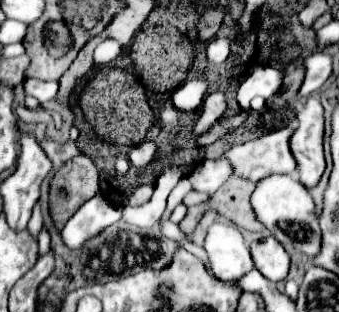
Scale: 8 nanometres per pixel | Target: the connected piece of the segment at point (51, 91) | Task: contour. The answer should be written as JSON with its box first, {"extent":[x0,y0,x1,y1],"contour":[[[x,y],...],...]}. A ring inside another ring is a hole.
{"extent":[26,78,58,102],"contour":[[[26,78],[26,94],[38,98],[38,102],[50,102],[58,94],[58,82],[40,82],[36,78]]]}

